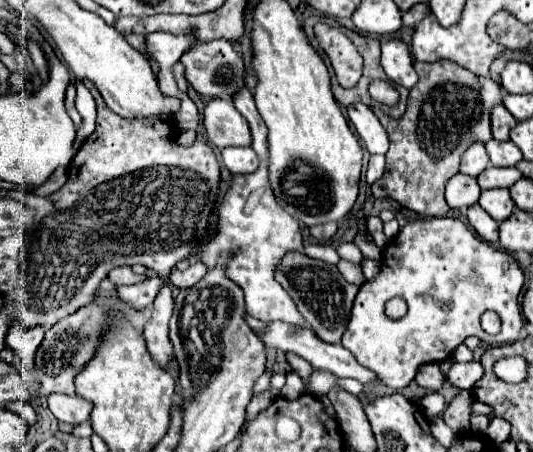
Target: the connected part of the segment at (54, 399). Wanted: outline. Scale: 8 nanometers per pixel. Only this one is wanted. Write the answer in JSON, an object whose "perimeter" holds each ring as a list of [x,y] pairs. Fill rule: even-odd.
{"perimeter":[[[51,394],[49,396],[49,410],[59,422],[65,424],[81,424],[89,420],[93,404],[81,396],[65,396],[65,394]]]}

